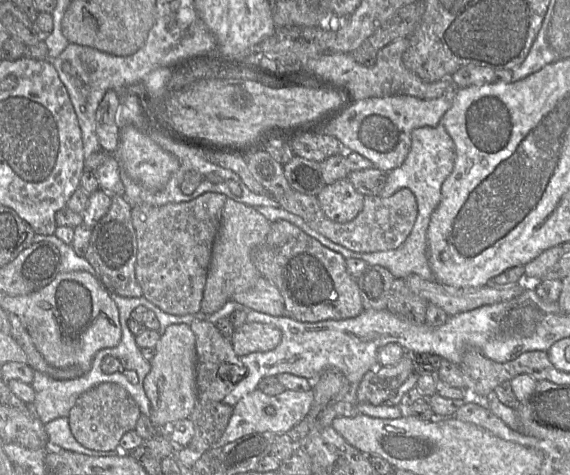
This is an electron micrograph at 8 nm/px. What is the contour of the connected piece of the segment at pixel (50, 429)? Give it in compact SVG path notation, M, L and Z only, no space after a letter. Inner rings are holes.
M67 417L54 419L44 425L48 434L46 449L63 449L93 457L113 457L123 453L119 449L115 451L96 451L82 446L72 435Z

